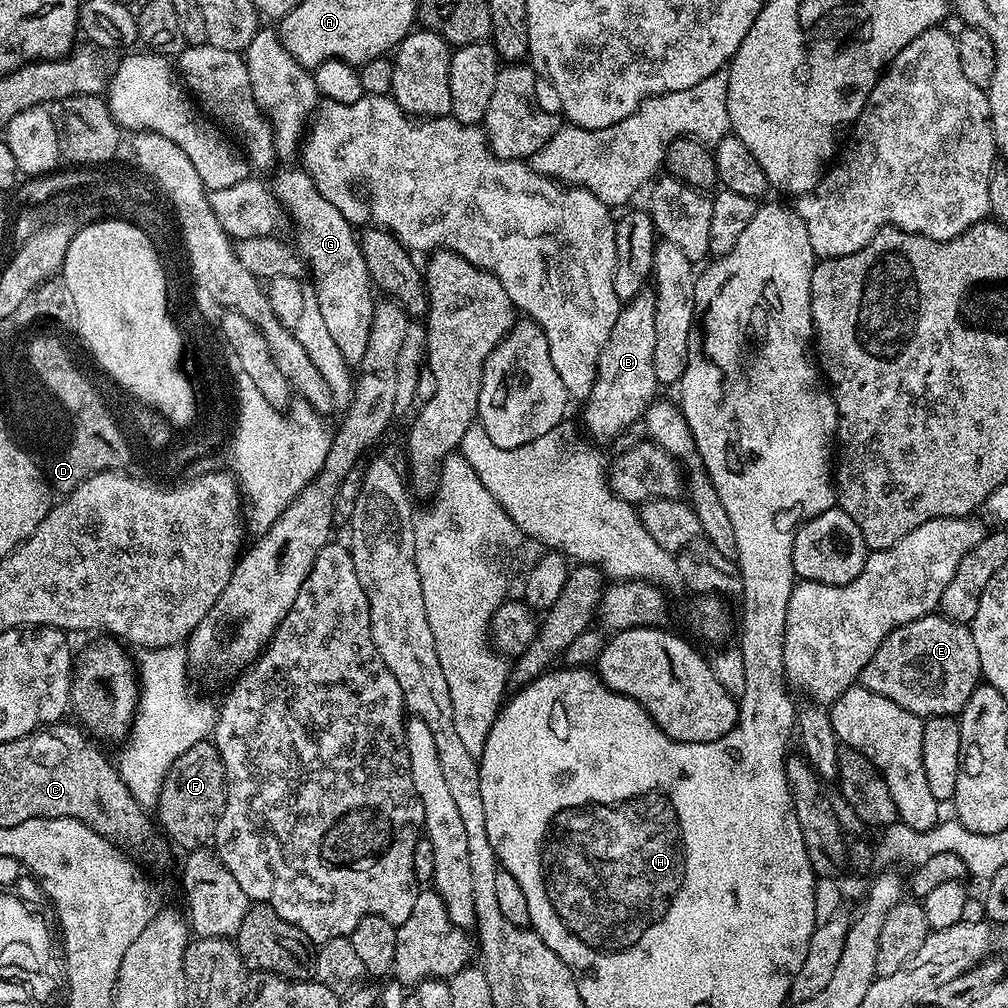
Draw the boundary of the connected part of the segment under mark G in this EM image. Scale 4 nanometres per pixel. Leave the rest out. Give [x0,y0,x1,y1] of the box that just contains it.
[274,167,374,366]

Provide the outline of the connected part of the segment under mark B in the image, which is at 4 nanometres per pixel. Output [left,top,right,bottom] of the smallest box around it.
[583,290,658,440]

